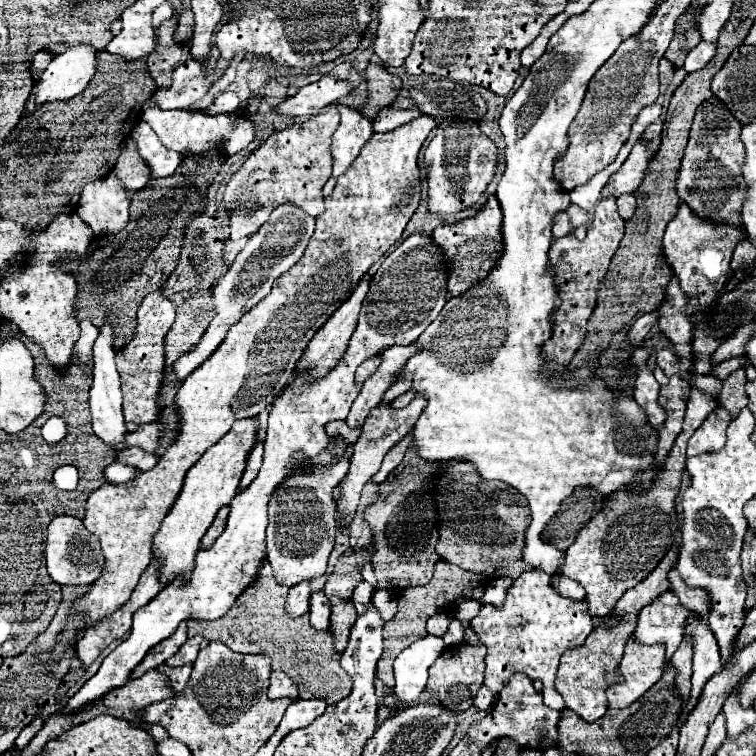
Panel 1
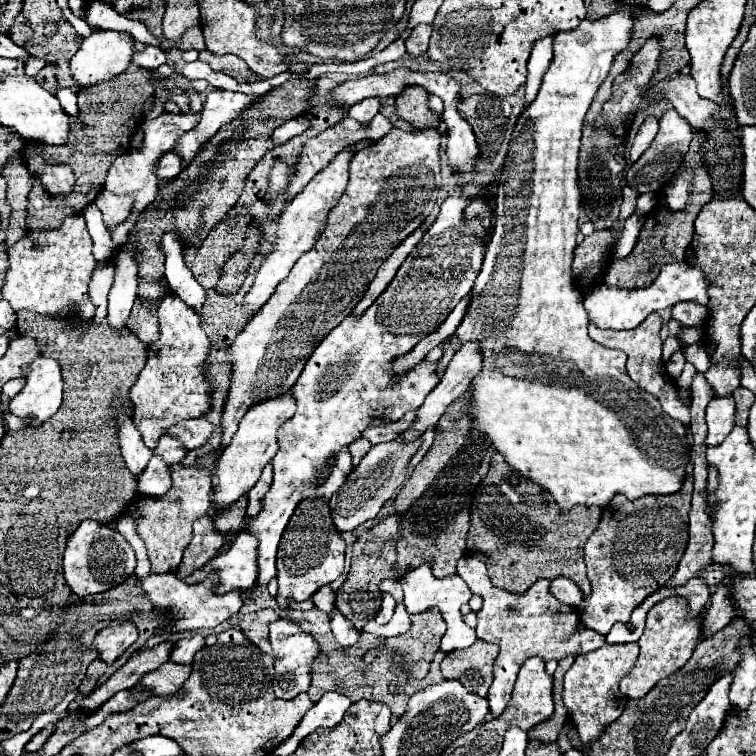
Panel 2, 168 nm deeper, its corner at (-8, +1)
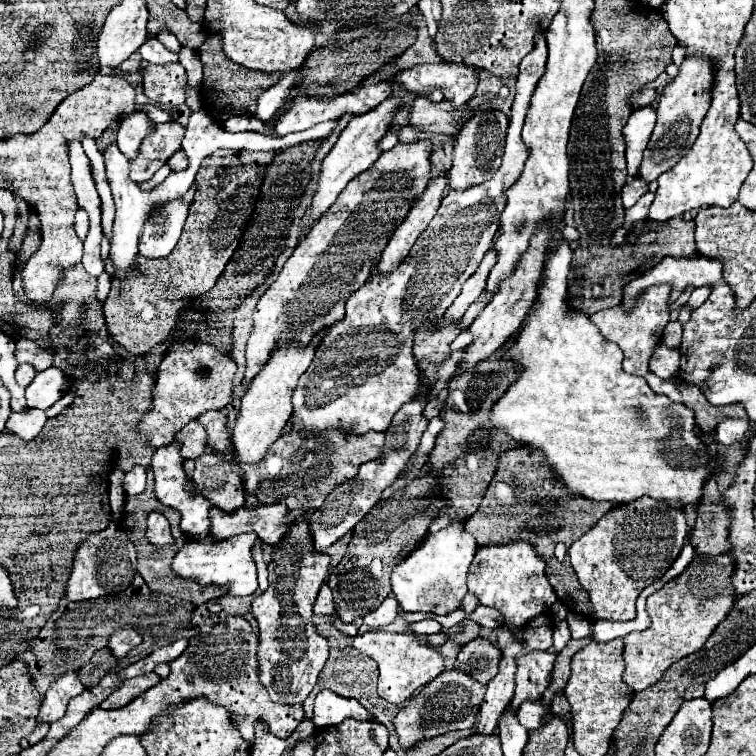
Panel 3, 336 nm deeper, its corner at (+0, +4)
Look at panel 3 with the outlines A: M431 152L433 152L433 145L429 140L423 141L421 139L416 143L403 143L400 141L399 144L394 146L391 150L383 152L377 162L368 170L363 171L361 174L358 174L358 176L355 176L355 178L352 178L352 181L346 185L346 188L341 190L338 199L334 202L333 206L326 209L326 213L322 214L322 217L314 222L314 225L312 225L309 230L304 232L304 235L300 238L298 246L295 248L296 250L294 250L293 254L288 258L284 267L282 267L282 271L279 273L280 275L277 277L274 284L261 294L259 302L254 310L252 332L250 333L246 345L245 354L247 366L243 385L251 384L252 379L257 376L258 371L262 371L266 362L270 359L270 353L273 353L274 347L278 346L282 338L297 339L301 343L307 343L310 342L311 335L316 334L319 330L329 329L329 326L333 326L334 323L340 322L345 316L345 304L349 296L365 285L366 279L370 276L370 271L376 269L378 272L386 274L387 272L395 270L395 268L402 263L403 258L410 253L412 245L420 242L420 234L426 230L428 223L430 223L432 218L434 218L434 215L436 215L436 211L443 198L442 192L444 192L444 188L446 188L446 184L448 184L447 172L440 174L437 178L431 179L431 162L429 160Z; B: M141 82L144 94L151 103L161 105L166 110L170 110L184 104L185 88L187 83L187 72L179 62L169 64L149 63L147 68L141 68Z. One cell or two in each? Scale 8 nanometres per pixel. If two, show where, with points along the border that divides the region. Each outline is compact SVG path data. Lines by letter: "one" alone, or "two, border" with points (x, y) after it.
A: two, border (431, 179), (425, 189), (410, 204), (405, 216), (391, 233), (375, 265), (376, 268)
B: one

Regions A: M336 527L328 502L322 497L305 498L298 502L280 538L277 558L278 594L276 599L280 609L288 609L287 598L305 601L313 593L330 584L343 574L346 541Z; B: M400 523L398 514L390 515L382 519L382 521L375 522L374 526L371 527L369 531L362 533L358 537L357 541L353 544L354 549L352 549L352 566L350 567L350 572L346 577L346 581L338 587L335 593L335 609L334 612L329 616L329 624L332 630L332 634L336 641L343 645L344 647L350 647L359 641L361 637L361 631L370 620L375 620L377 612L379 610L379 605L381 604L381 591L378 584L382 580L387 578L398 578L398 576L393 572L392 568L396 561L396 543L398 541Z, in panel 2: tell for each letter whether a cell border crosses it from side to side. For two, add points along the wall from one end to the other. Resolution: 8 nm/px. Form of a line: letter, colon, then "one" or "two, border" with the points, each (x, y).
A: one
B: two, border (335, 609), (348, 620), (360, 632)

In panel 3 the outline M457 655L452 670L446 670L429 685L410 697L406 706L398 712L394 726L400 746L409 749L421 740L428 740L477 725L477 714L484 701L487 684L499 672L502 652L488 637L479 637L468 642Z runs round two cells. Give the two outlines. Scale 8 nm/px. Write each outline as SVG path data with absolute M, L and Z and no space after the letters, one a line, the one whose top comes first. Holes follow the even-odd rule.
M488 637L475 638L459 652L453 668L470 674L477 682L487 685L498 674L502 652Z
M457 668L446 670L434 678L429 685L410 697L406 706L398 712L394 726L400 746L409 749L421 740L428 740L452 732L465 730L477 725L477 714L484 701L487 685L477 682L473 676Z

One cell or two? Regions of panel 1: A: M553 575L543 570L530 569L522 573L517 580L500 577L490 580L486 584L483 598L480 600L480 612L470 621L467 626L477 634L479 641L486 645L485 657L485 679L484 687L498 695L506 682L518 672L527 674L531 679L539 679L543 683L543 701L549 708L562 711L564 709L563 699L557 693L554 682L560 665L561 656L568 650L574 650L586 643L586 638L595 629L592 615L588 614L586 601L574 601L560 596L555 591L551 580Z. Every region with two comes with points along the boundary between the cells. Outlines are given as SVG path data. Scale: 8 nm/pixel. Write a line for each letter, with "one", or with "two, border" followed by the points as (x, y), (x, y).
A: two, border (513, 580), (505, 592), (503, 601), (498, 606), (490, 603), (481, 604)

